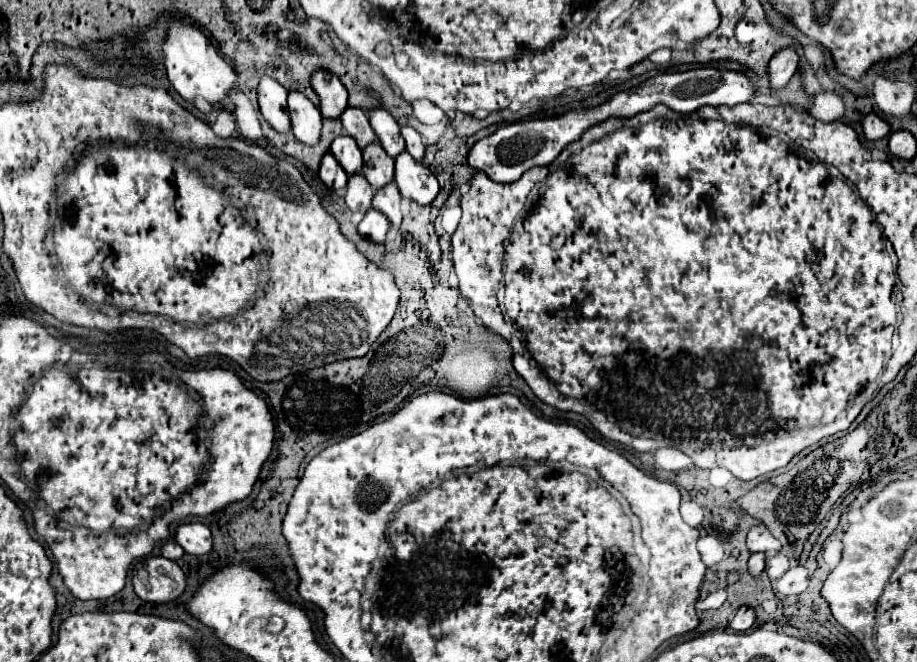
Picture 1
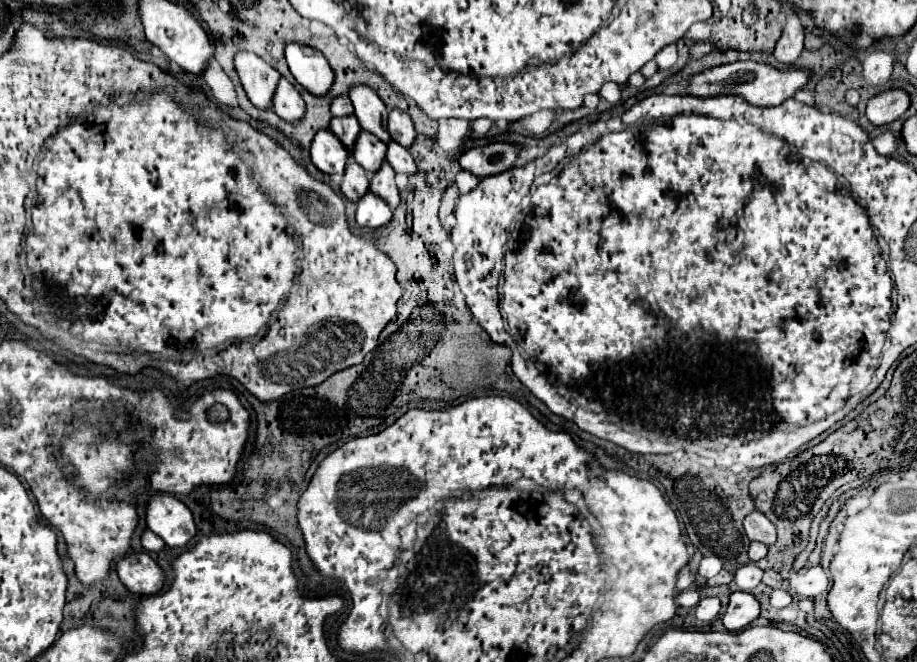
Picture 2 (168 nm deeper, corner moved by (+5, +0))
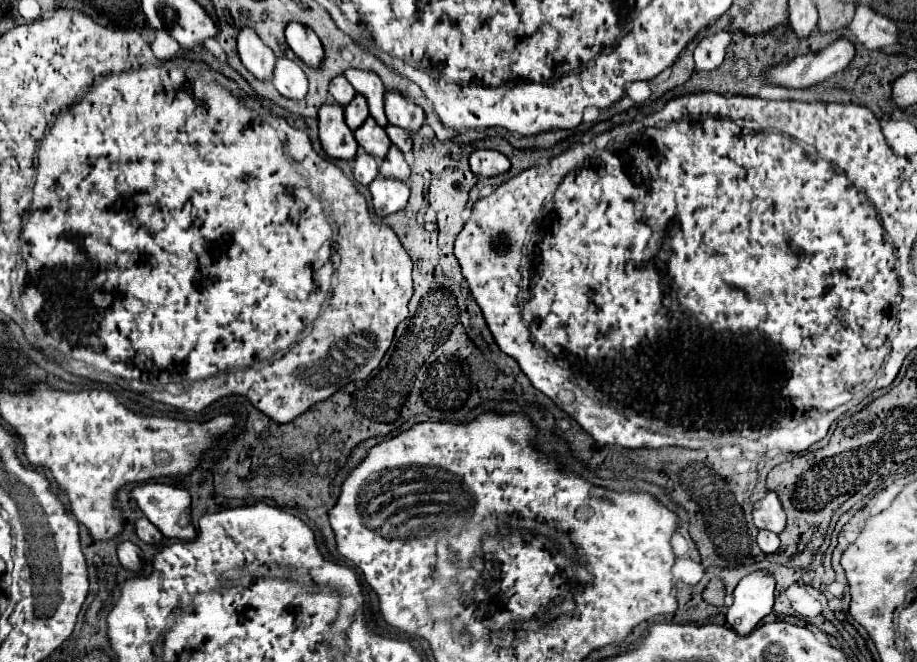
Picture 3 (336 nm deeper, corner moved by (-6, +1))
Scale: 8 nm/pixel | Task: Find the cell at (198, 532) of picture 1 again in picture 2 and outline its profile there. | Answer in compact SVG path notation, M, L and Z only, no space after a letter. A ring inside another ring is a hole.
M154 494L148 498L146 526L174 548L186 546L196 534L192 512L184 502L166 494Z

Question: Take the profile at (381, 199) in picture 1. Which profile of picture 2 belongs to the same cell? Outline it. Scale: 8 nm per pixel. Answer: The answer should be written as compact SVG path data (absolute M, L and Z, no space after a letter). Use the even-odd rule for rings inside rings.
M386 160L382 162L380 170L372 174L370 192L374 192L376 196L382 196L392 208L398 206L400 194L398 194L398 188L396 188L396 182L394 182L394 170Z

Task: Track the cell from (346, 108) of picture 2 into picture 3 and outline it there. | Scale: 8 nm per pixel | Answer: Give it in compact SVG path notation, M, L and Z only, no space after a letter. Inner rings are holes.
M339 75L339 77L335 77L335 79L331 81L329 93L333 95L335 103L339 103L341 107L347 107L347 105L355 99L355 91L353 91L351 83L349 83L343 75Z

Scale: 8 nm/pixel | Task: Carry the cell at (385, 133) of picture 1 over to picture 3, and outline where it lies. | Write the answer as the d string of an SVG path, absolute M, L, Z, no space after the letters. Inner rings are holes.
M349 69L349 71L345 71L345 77L355 87L355 91L367 99L371 117L381 127L387 127L389 121L385 119L385 109L383 109L385 107L385 87L383 87L381 79L375 73L361 71L361 69Z

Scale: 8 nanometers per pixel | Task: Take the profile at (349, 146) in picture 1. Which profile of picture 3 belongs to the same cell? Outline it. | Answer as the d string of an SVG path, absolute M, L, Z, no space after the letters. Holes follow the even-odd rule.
M355 95L353 103L349 103L349 107L345 107L345 123L349 125L351 131L355 131L357 127L361 127L361 123L365 123L367 117L369 117L367 101L363 99L363 95Z

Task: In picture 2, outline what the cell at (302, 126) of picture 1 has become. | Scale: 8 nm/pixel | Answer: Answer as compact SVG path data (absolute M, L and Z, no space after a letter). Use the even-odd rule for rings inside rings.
M280 78L278 86L276 86L276 92L272 96L272 110L288 122L300 120L304 116L304 110L306 110L304 100L286 78Z

